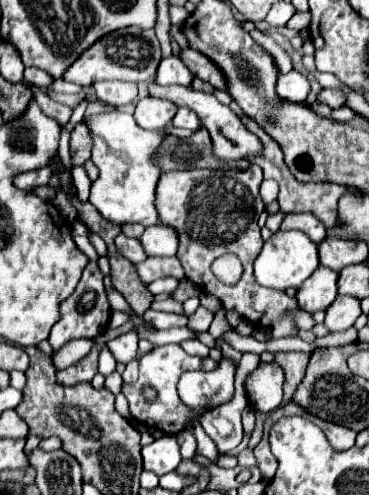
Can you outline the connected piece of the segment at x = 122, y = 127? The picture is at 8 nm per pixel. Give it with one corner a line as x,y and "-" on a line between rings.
122,111
96,115
92,119
86,119
86,123
90,125
94,139
92,161
100,169
100,177
92,183
90,203
102,213
104,219
114,221
118,225
124,223
156,225
158,211
154,205
154,197
156,197
156,183
160,179
160,167
156,165
154,159
160,151
164,137
168,135
190,137
192,131
176,129
172,125
158,131
146,131
134,121
130,113

